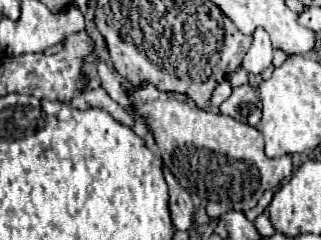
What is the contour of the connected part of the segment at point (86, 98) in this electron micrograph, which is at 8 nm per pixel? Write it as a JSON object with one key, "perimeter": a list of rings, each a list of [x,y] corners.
{"perimeter":[[[97,87],[97,89],[83,89],[77,97],[73,97],[71,101],[71,107],[75,109],[89,109],[89,107],[101,107],[105,109],[113,119],[117,119],[119,123],[127,125],[127,127],[133,127],[133,117],[131,113],[127,113],[123,107],[119,107],[103,87]]]}

